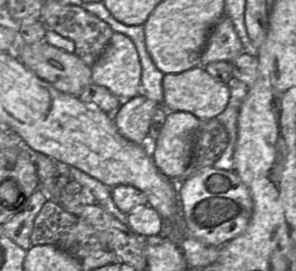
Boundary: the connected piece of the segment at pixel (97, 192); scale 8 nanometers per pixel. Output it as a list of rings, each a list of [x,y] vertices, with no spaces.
[[[57,162],[58,174],[74,179],[84,189],[82,202],[95,202],[124,225],[128,225],[127,214],[120,211],[111,197],[111,188],[85,172],[62,162]]]

